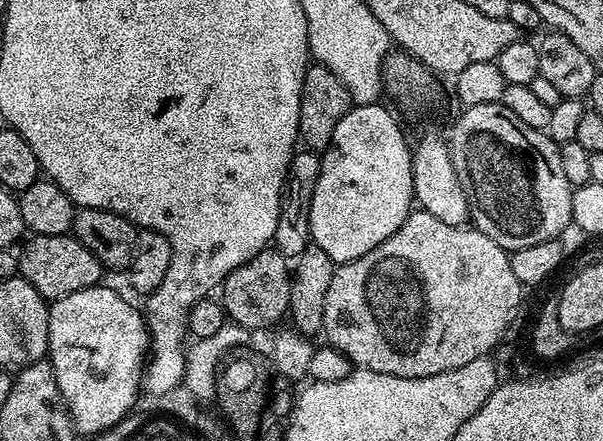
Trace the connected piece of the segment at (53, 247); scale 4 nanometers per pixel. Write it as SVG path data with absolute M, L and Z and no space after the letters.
M32 235L30 239L23 252L18 253L19 275L28 280L43 295L44 300L60 300L62 296L68 296L77 290L96 287L102 281L99 280L105 275L102 262L89 254L89 250L85 250L85 246L81 246L81 242L74 235Z

